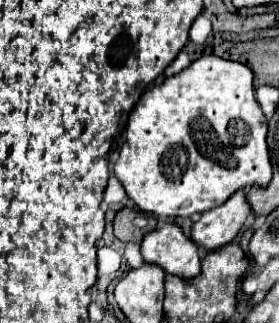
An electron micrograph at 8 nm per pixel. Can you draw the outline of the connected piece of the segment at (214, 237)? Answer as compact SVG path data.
M243 189L235 191L223 205L203 213L203 217L193 225L191 239L205 249L223 247L235 239L249 213L251 205L247 205Z

